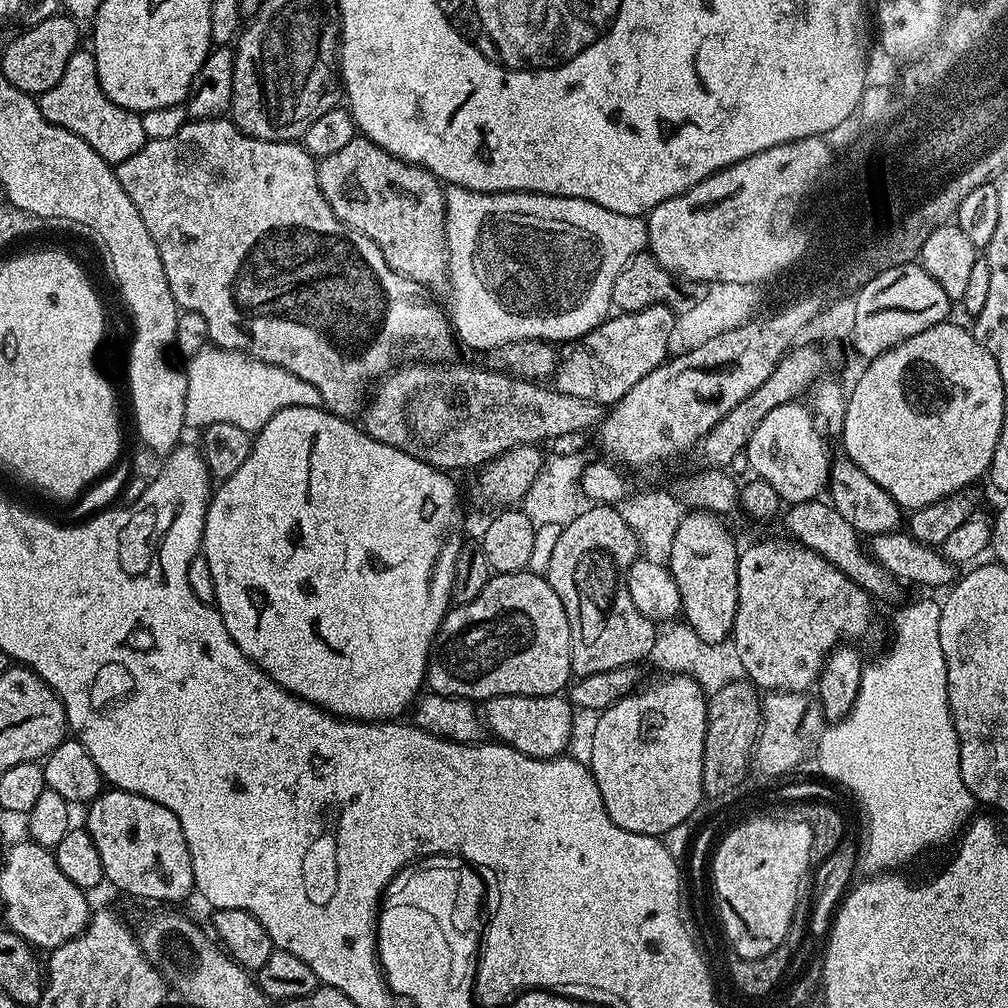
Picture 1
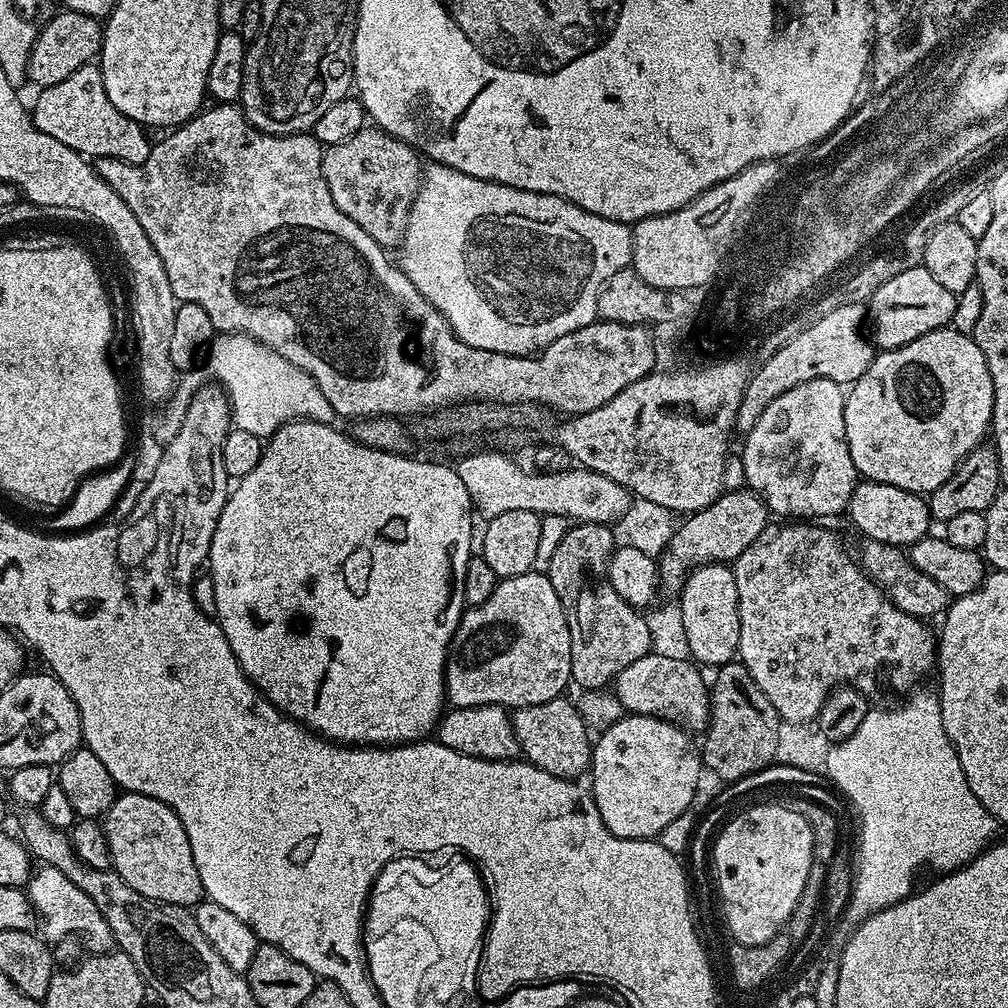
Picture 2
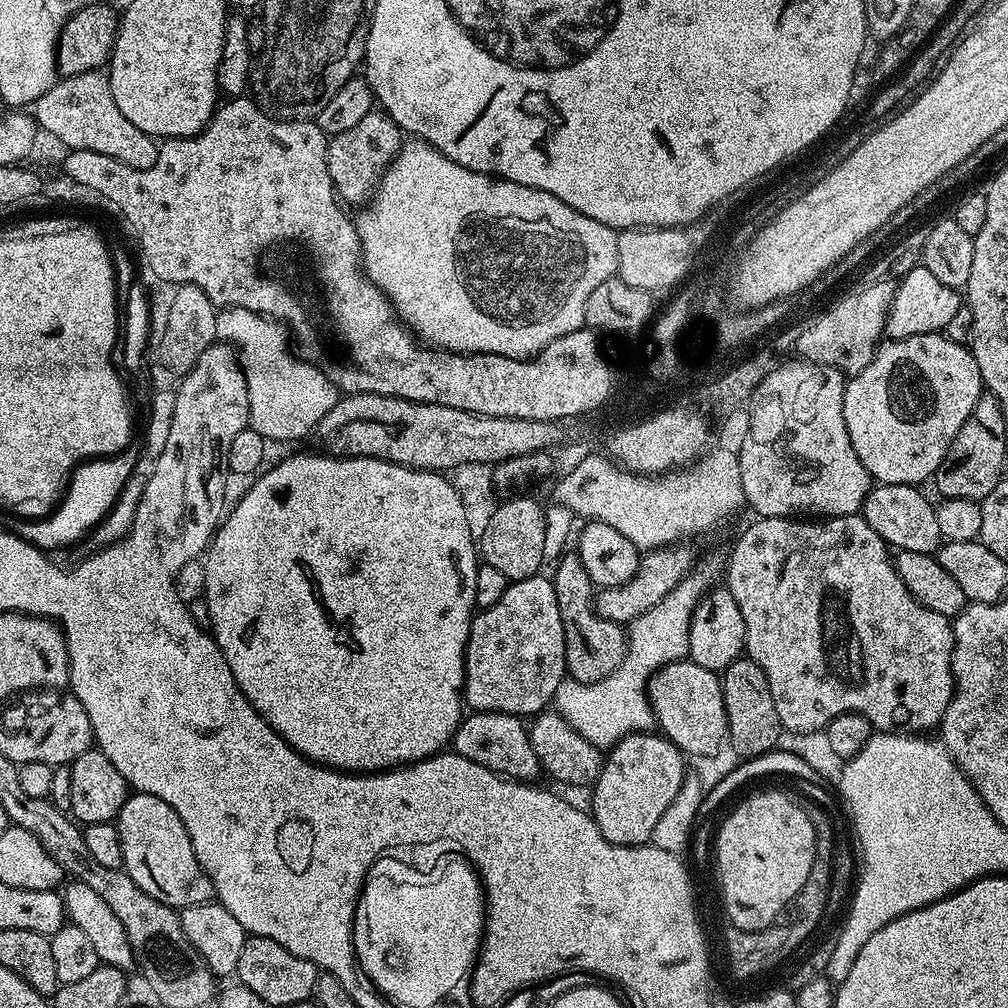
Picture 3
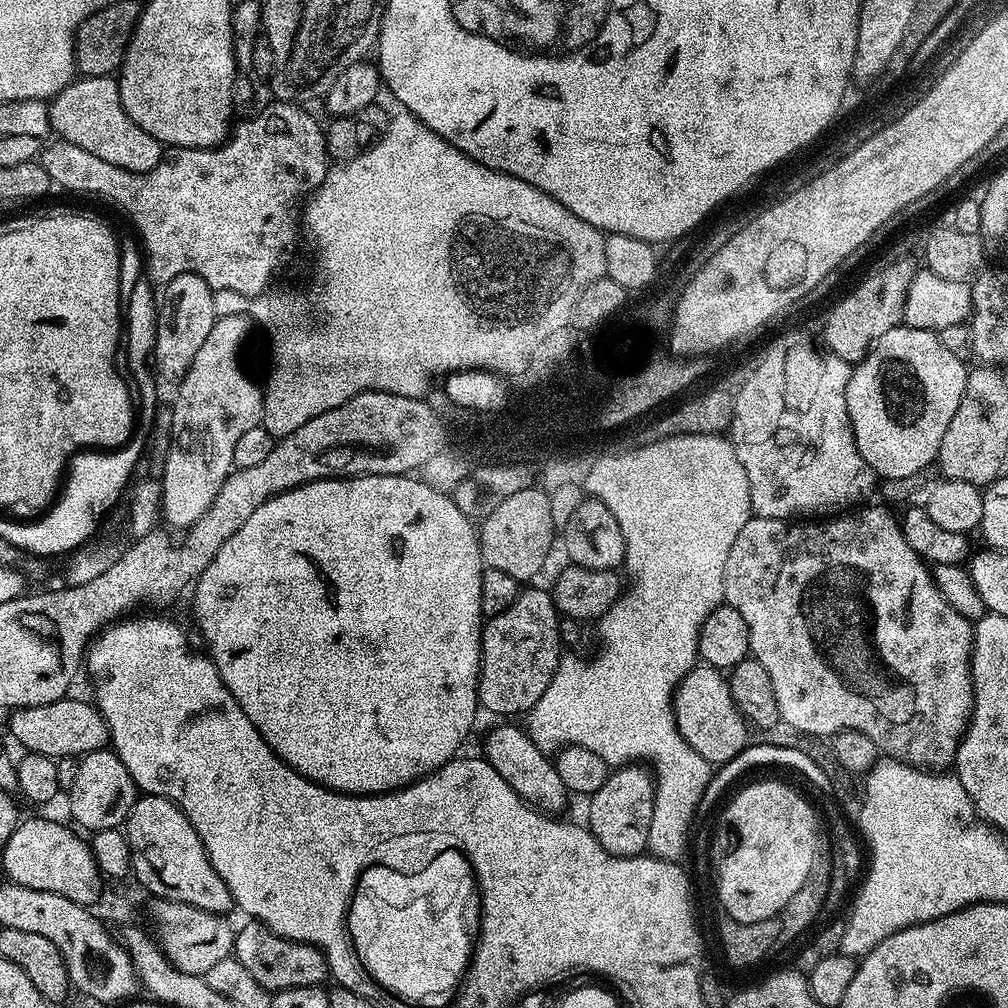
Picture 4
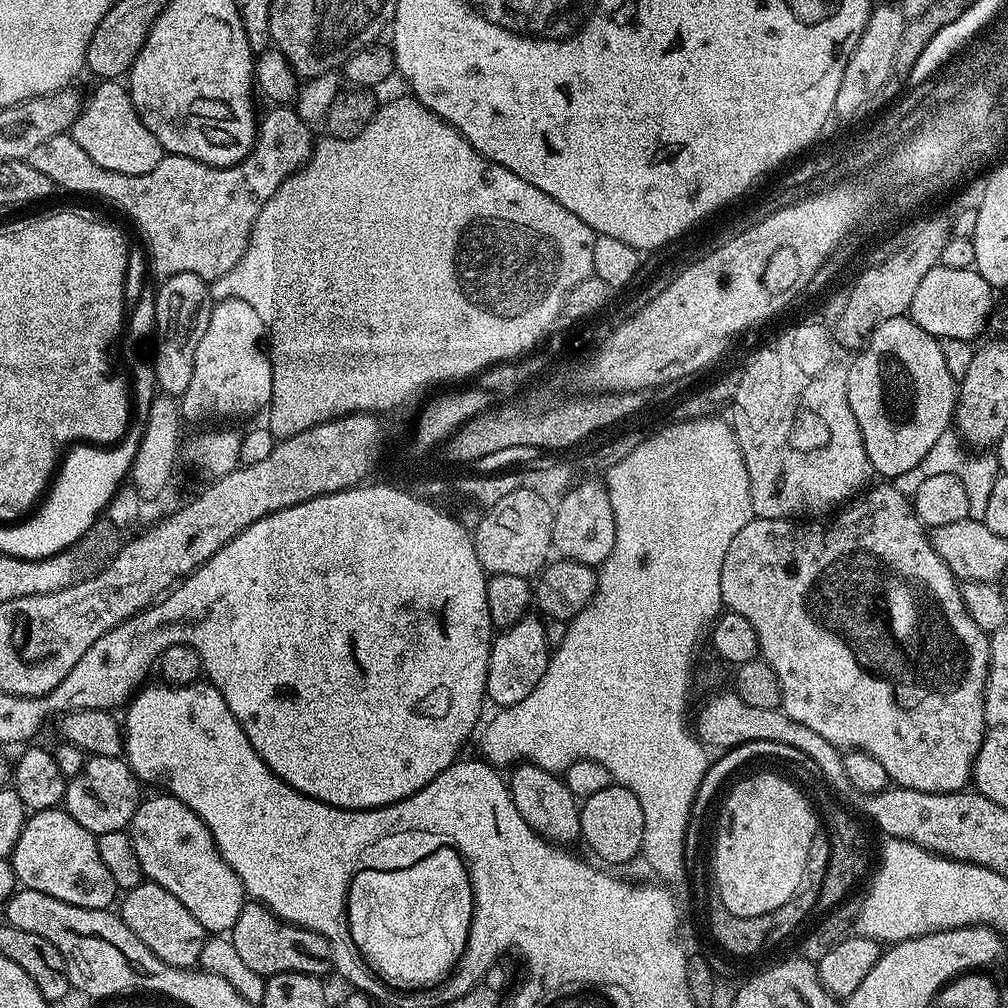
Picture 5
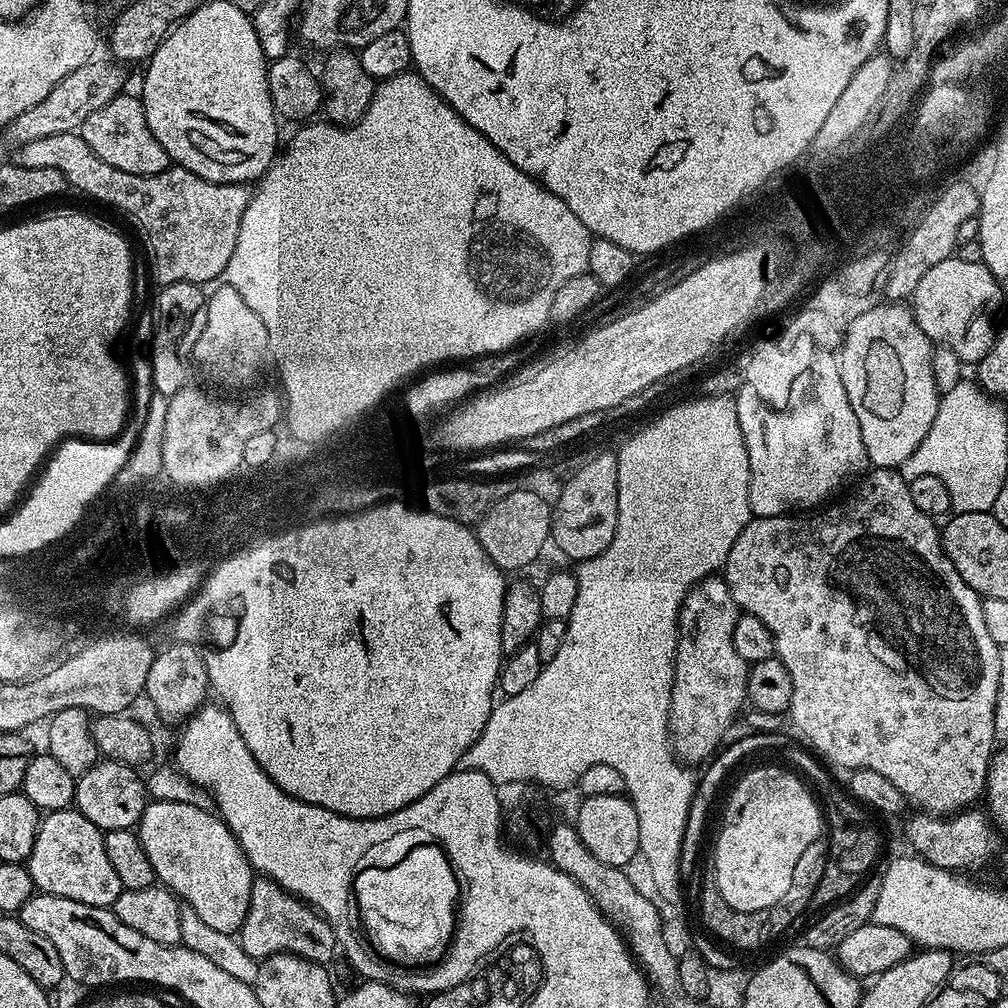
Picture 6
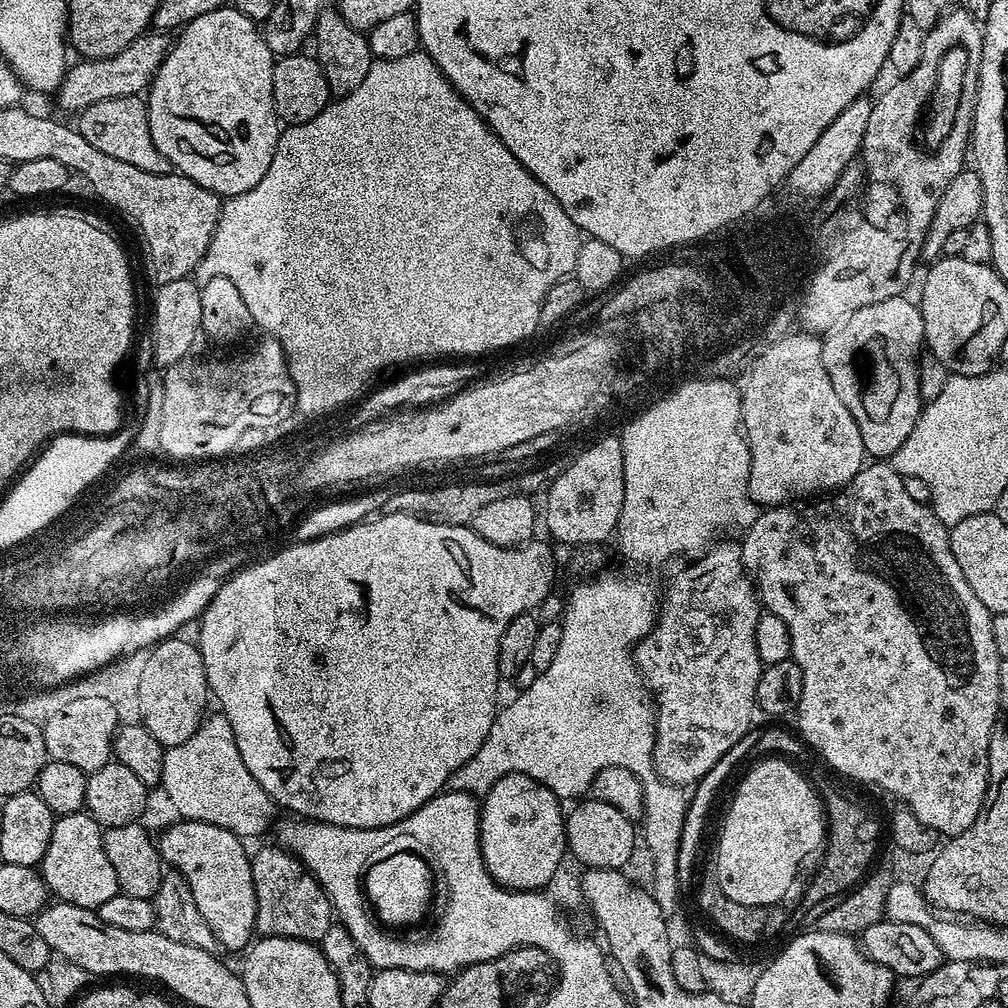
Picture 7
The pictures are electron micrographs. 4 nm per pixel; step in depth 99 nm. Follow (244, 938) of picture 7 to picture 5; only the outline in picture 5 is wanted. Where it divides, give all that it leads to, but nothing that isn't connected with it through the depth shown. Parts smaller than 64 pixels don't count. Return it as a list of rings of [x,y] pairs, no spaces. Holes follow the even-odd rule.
[[[167,794],[141,799],[130,825],[130,835],[134,854],[138,854],[138,862],[142,862],[142,870],[151,883],[170,890],[198,918],[205,933],[231,933],[238,914],[244,909],[246,893],[238,874],[222,858],[210,830],[190,806]]]

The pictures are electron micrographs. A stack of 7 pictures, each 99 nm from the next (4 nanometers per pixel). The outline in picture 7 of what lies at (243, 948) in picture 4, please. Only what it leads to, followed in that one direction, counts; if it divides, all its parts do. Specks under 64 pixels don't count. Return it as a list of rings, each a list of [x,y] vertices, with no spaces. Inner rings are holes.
[[[260,848],[251,853],[254,894],[256,895],[256,932],[260,936],[281,936],[320,942],[334,924],[334,909],[324,888],[312,877],[305,864],[286,848]]]

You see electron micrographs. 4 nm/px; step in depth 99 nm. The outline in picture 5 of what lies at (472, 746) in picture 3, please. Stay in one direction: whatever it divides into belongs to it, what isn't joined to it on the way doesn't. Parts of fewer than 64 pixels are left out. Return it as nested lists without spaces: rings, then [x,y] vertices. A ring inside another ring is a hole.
[[[521,762],[511,769],[512,777],[507,777],[508,793],[512,796],[518,814],[526,818],[526,826],[538,833],[543,840],[557,846],[572,846],[580,835],[580,804],[576,796],[570,794],[563,779],[557,773],[542,770],[542,766]]]

